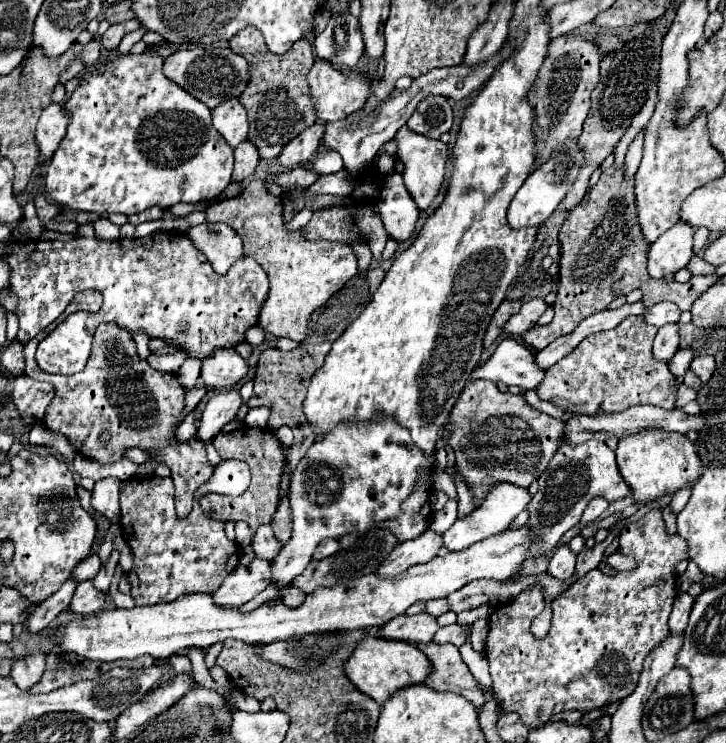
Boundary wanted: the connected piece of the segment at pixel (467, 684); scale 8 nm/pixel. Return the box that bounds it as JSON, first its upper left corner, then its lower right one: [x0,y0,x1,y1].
[418,643,486,709]

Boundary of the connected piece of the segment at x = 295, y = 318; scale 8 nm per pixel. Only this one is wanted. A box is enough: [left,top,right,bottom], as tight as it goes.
[206,179,358,343]

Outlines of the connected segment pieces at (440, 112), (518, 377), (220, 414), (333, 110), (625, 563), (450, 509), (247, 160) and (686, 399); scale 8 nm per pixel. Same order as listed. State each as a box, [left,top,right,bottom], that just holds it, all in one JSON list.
[[406,97,453,139],[472,337,546,391],[196,389,242,443],[308,61,372,119],[608,553,638,571],[430,501,456,535],[232,141,260,181],[676,385,696,409]]

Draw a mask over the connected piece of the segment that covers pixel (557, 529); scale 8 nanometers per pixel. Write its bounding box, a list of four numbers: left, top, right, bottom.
[526,441,630,559]

